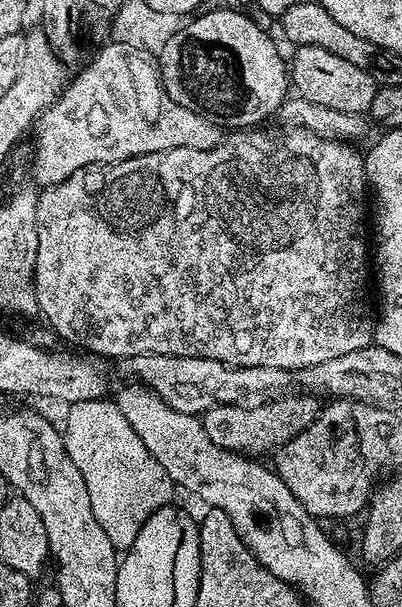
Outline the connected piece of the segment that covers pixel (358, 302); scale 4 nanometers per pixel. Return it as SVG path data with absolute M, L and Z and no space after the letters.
M241 128L241 129L238 129L238 130L237 130L237 131L236 131L236 132L233 132L233 133L230 133L230 134L233 134L233 135L231 135L231 136L230 136L230 138L229 138L229 135L228 135L228 138L227 138L227 144L222 144L222 145L219 145L219 146L216 146L216 147L215 147L215 148L211 148L211 149L210 149L210 150L200 150L200 149L199 149L199 148L171 148L171 149L170 149L170 150L168 150L168 151L167 151L167 152L151 152L151 153L150 153L150 154L140 154L140 155L139 155L139 156L135 156L135 157L134 157L134 158L128 158L128 159L127 159L127 160L123 160L123 161L122 161L122 162L110 162L110 163L108 163L108 164L102 164L102 165L100 165L100 166L87 166L87 167L85 167L85 169L83 169L83 170L76 170L76 171L75 171L75 173L74 173L74 174L72 174L72 175L71 175L71 177L69 177L69 178L68 178L68 179L67 179L67 180L63 180L63 181L62 181L62 182L61 182L61 183L59 183L59 184L58 184L58 185L57 185L57 186L46 186L46 187L44 187L44 189L42 189L42 190L41 190L41 191L40 191L40 193L38 193L38 195L37 195L37 231L38 231L38 232L39 232L39 248L38 248L38 249L37 249L37 263L36 263L36 264L35 264L35 272L34 272L34 273L33 273L33 283L34 283L34 284L35 284L35 296L36 296L36 297L37 297L37 309L38 309L38 311L39 311L39 314L40 314L40 317L42 317L42 316L43 316L43 317L45 317L45 318L46 318L46 320L47 320L47 321L49 321L49 326L50 326L50 328L51 328L51 329L53 329L53 330L54 330L54 332L55 332L55 333L57 333L57 334L58 334L58 336L59 336L59 337L61 337L61 338L62 338L62 340L63 340L63 341L65 341L65 342L70 342L70 344L71 344L71 345L73 345L73 346L70 346L70 347L73 347L73 348L76 348L76 349L77 349L77 350L78 350L78 351L81 351L81 352L88 352L88 353L89 353L89 354L90 354L90 355L93 355L93 356L100 356L100 357L101 357L101 358L102 358L102 359L105 359L105 360L110 360L110 359L109 359L109 358L114 358L114 360L120 360L120 359L123 359L123 358L130 358L130 357L131 357L131 356L139 356L139 355L140 355L140 354L170 354L170 355L171 355L171 356L195 356L195 357L196 357L196 358L206 358L206 359L207 359L207 360L219 360L219 361L220 361L220 362L222 362L222 363L223 363L223 364L227 364L227 365L228 365L228 366L262 366L262 367L263 367L263 368L279 368L279 369L280 369L280 370L306 370L306 368L308 368L308 366L314 366L314 365L315 365L315 364L323 364L323 363L324 363L324 362L326 362L326 361L327 361L327 360L335 360L335 356L347 356L347 352L355 352L355 348L367 348L367 347L368 347L368 346L369 346L369 345L371 345L371 342L370 342L370 339L372 339L372 338L373 338L373 337L374 337L374 334L375 334L375 314L374 314L374 311L372 311L372 312L371 312L371 311L369 311L369 290L368 290L368 288L367 288L367 287L365 287L365 273L367 273L367 272L368 272L368 270L369 270L369 273L370 273L370 270L371 270L371 250L370 250L370 247L369 247L369 246L368 246L368 245L367 245L367 226L366 226L366 230L365 230L365 226L364 226L364 224L363 224L363 223L361 223L361 221L363 221L363 220L364 220L364 218L365 218L365 198L366 198L366 202L367 202L367 183L366 183L366 181L365 181L365 160L364 160L364 157L363 157L363 154L362 154L362 151L360 151L360 152L359 152L359 151L357 151L357 150L352 150L352 148L351 148L351 147L349 147L349 146L352 146L352 145L350 145L350 143L349 143L349 142L348 142L348 141L345 141L345 140L334 140L334 139L333 139L333 138L332 138L332 137L329 137L329 136L322 136L322 135L321 135L321 134L320 134L320 133L317 133L317 132L314 132L314 131L312 131L312 130L310 130L310 129L308 129L308 128L285 128L285 131L283 131L283 132L282 132L282 134L276 134L276 132L275 132L275 131L273 131L273 130L265 130L265 129L266 129L266 128Z

